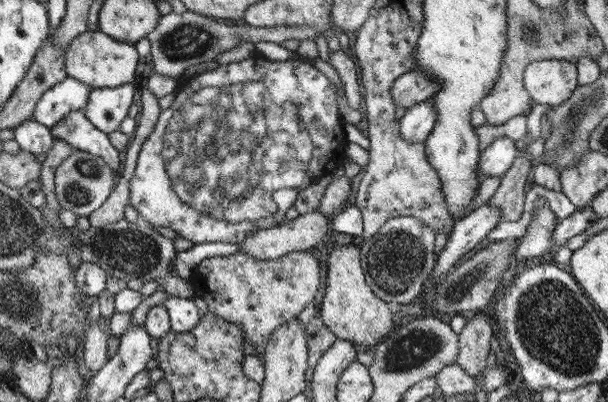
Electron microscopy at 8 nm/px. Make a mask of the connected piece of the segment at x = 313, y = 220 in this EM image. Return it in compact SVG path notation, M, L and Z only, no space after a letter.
M312 211L312 213L306 213L306 215L298 215L296 219L292 221L286 221L286 223L280 223L278 227L272 227L272 229L262 229L262 231L256 231L254 235L250 235L248 239L244 239L240 243L240 249L242 249L242 255L248 255L248 257L254 257L258 261L274 261L274 259L280 259L292 251L310 251L312 247L316 247L324 235L330 231L330 223L328 223L328 215L324 211Z

